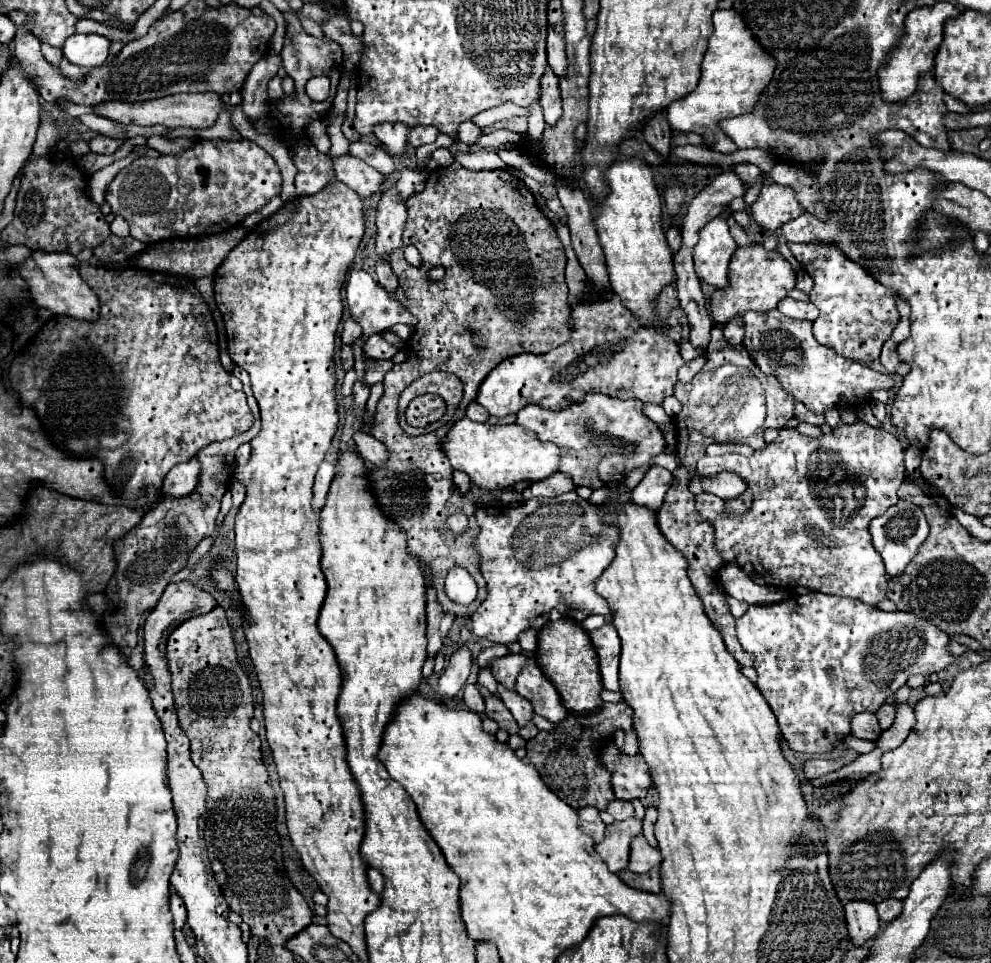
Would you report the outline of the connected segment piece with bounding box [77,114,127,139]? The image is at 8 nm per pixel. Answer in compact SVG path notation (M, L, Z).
M86 114L77 117L77 119L91 130L99 132L103 135L112 138L127 138L121 125L107 118L95 116L94 114Z

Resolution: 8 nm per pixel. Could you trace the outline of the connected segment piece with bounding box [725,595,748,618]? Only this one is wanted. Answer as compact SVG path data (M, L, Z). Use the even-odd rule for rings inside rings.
M725 595L725 600L729 605L730 612L735 618L741 617L748 609L748 604L746 602L738 601L731 596Z

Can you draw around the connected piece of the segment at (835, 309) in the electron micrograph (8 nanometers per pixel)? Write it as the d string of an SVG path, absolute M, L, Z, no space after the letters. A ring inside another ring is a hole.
M811 242L789 244L789 248L815 282L811 302L821 312L819 318L813 322L813 334L817 336L817 340L821 340L821 344L833 348L839 356L845 356L849 360L877 360L883 342L891 336L893 328L899 322L897 294L893 296L893 290L881 286L861 266L847 260L847 256L843 256L835 246Z

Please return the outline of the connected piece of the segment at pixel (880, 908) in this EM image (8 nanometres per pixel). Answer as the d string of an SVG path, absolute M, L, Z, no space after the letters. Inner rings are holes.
M887 898L887 900L883 900L881 904L877 904L877 912L879 912L881 922L889 922L889 920L893 920L895 916L899 916L901 908L903 908L903 902L897 900L897 898Z

